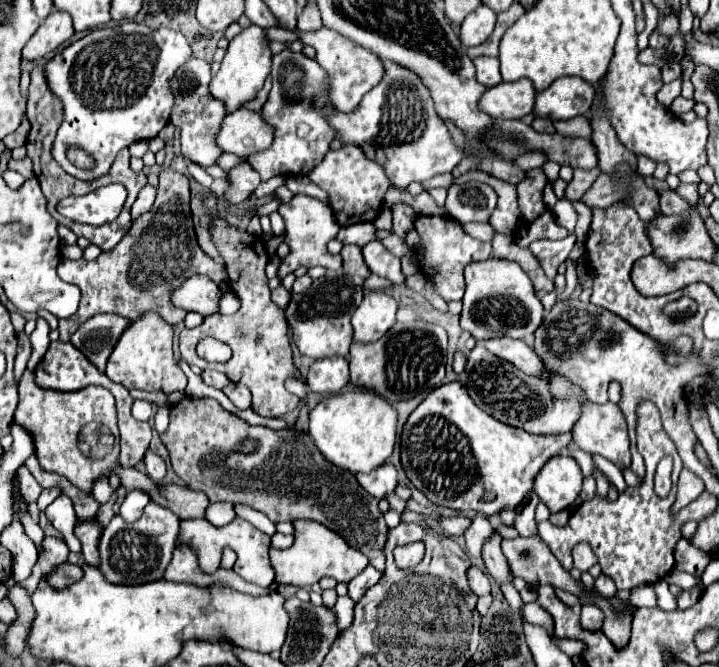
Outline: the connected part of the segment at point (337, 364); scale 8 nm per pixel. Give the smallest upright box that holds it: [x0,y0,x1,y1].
[306,356,348,394]

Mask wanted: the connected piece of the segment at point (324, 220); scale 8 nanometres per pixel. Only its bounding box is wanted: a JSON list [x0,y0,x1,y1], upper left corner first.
[278,194,342,280]

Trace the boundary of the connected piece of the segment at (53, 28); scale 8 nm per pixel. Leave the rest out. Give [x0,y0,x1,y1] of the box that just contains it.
[22,10,74,60]

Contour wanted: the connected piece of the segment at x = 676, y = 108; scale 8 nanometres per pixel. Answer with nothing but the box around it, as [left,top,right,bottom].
[670,96,694,116]

